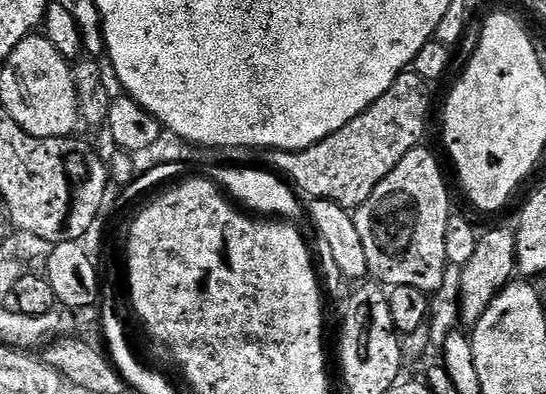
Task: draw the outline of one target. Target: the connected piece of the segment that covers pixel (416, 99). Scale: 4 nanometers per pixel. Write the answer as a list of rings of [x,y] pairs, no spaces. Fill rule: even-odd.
[[[403,70],[393,76],[390,88],[380,98],[361,108],[357,115],[350,116],[350,120],[336,129],[336,133],[302,151],[271,150],[269,166],[285,176],[303,196],[327,199],[341,207],[357,209],[364,205],[364,201],[368,201],[368,197],[372,197],[372,189],[376,189],[376,185],[380,185],[380,181],[384,181],[384,177],[388,177],[388,173],[392,173],[392,169],[400,165],[402,158],[425,140],[422,138],[426,135],[426,118],[430,115],[430,99],[426,96],[426,90],[428,84],[425,79],[415,75],[413,70]]]

